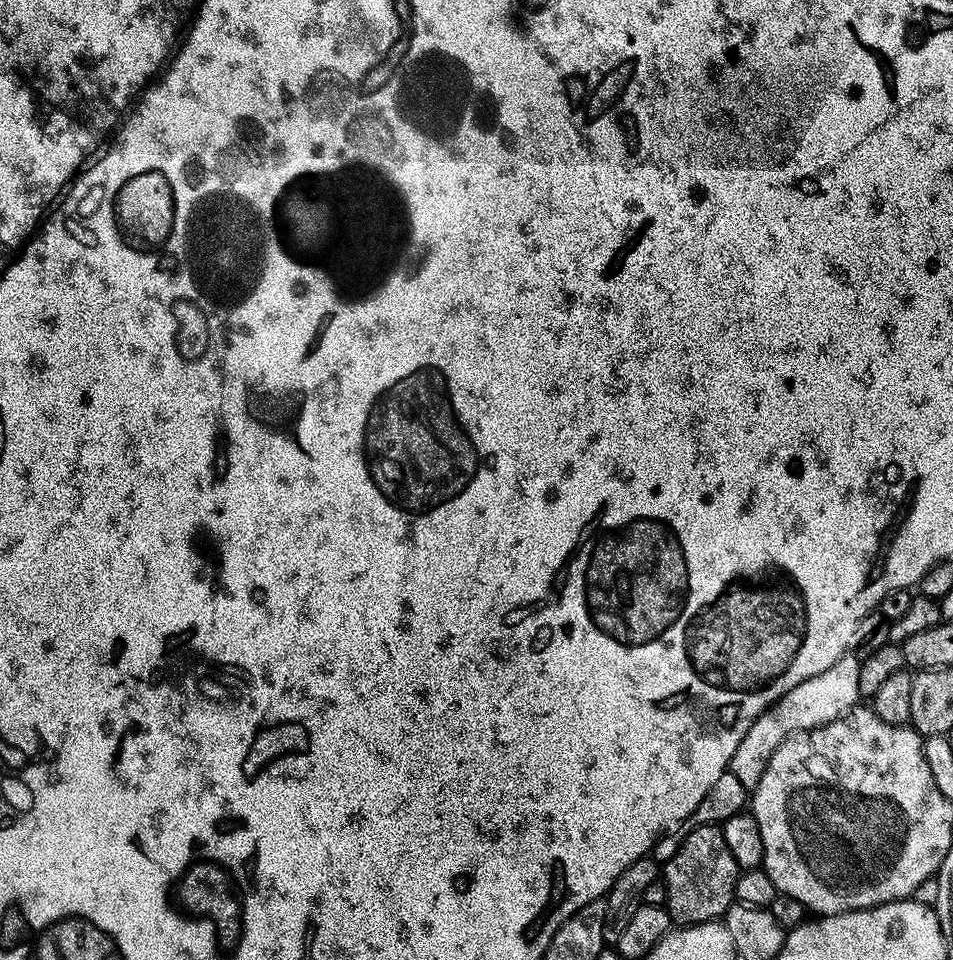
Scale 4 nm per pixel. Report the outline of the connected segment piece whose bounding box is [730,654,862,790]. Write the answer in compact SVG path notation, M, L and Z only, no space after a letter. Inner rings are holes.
M845 654L830 666L830 670L822 670L822 674L814 674L814 678L806 678L794 690L786 693L772 707L767 708L761 716L746 730L746 738L738 742L738 750L734 750L730 770L734 778L742 782L749 790L755 788L762 778L768 759L782 746L782 742L796 732L808 732L812 728L821 728L823 724L844 716L861 703L862 697L858 690L858 670L860 660Z

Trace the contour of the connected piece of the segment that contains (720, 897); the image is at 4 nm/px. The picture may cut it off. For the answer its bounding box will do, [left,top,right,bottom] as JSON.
[662,824,742,925]

